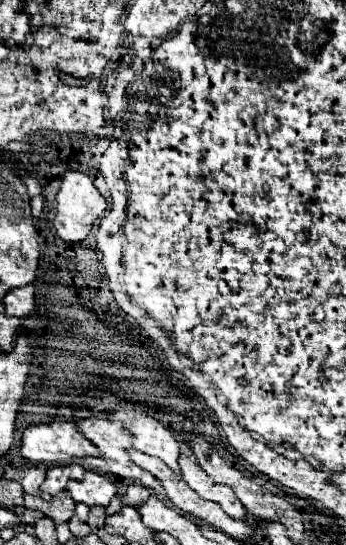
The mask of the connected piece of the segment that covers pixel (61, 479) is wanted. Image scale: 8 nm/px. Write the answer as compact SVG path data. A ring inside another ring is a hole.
M49 467L47 477L41 483L41 491L49 493L49 495L63 491L69 481L69 473L71 473L71 467Z

